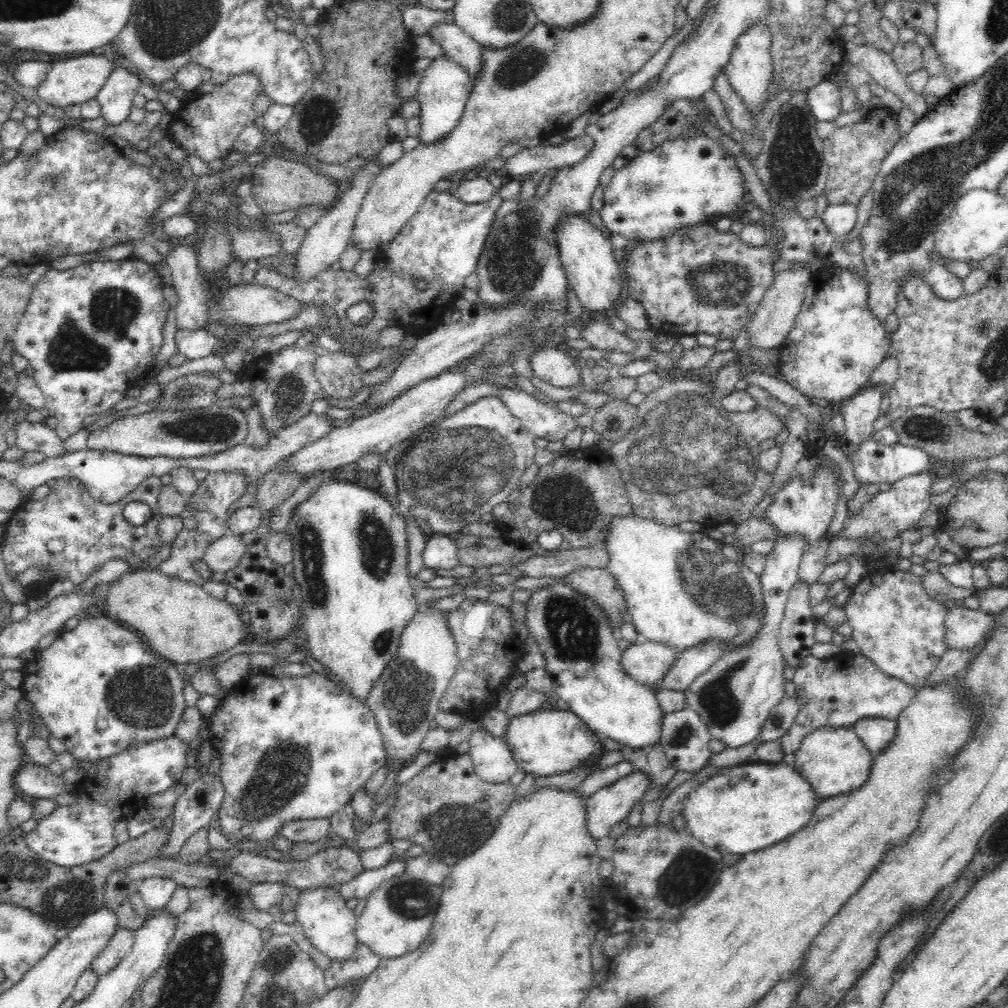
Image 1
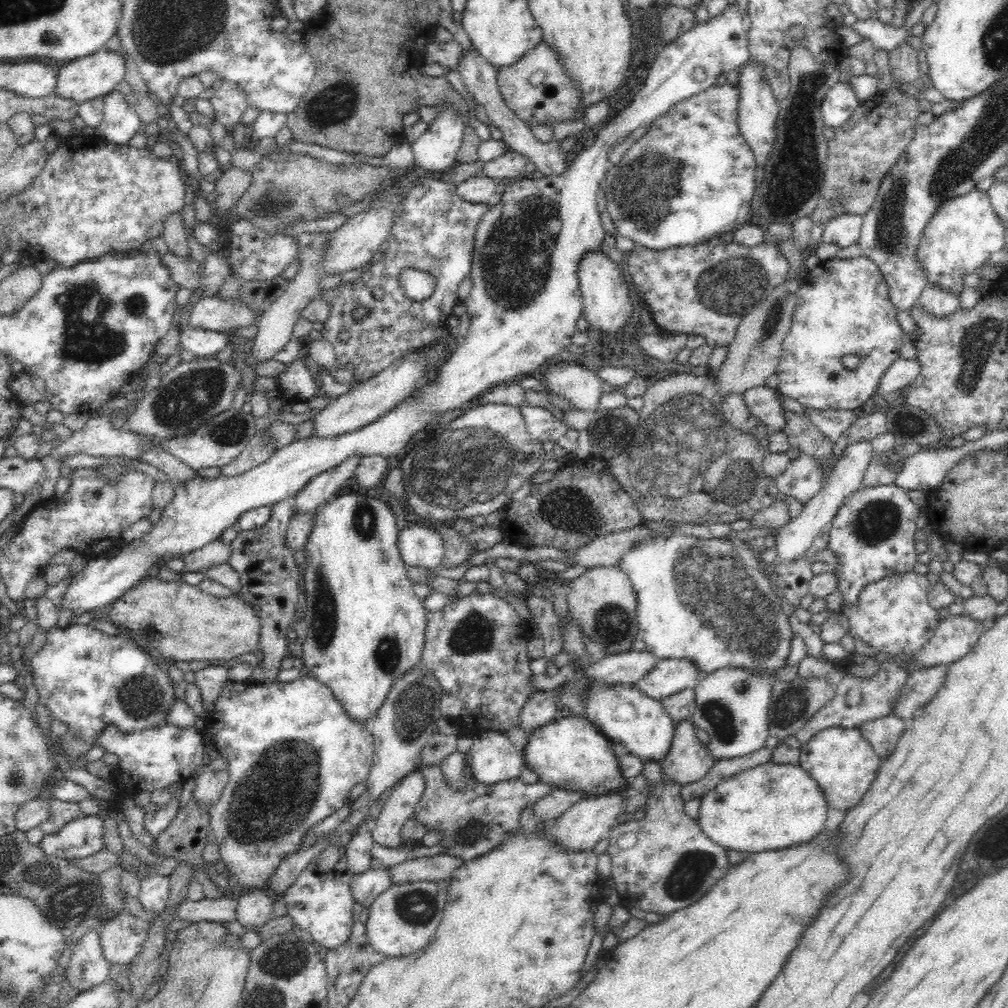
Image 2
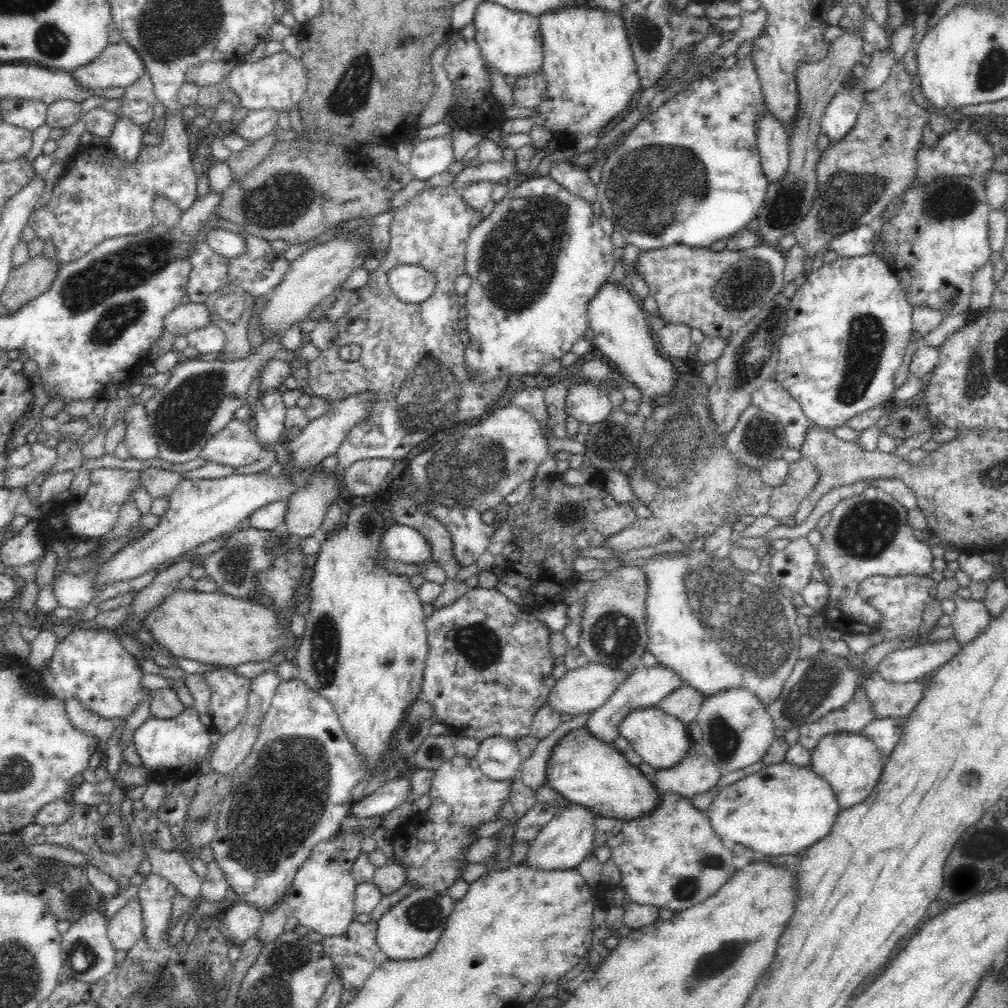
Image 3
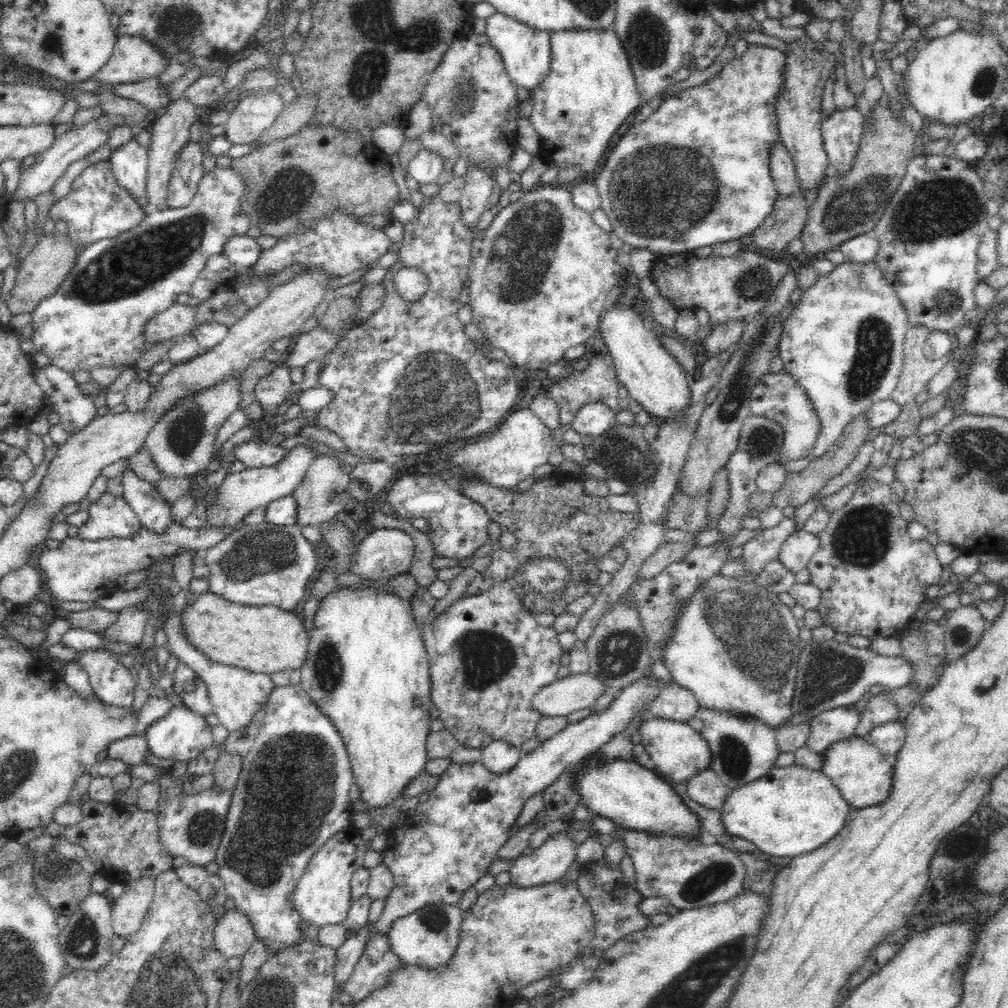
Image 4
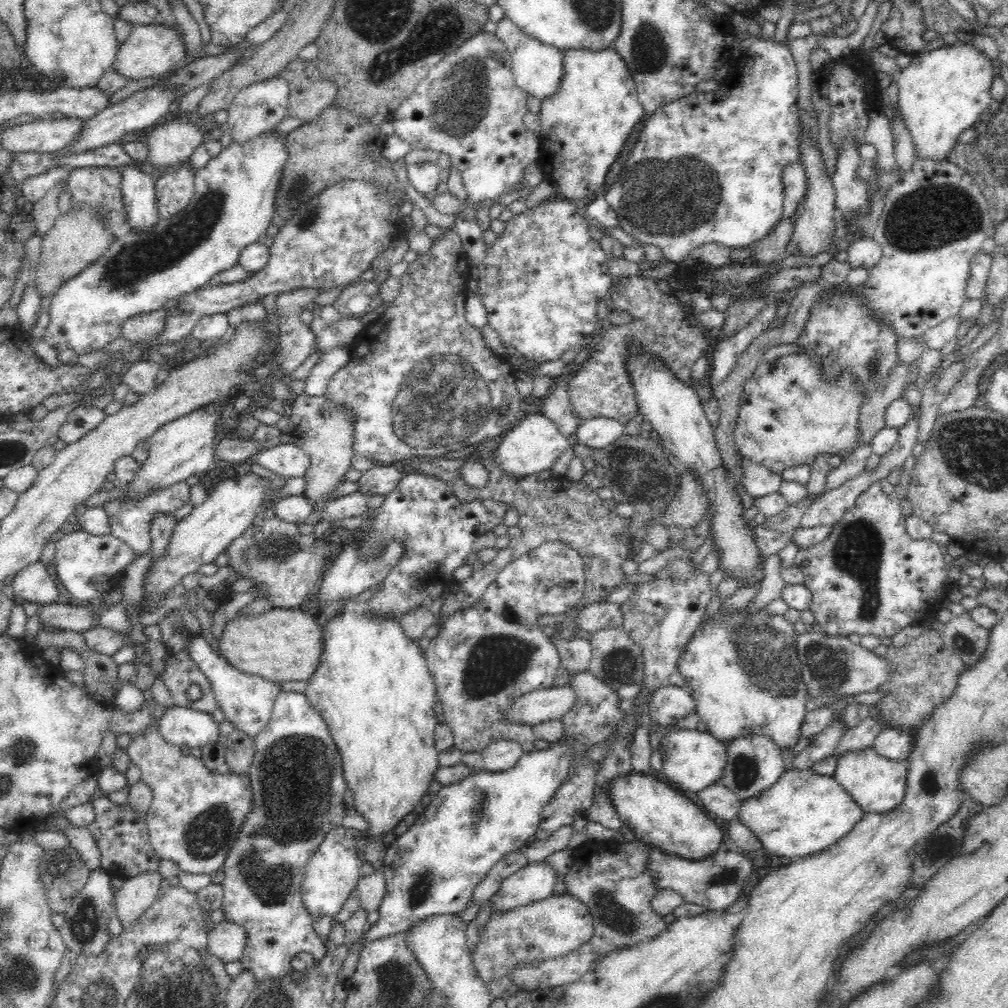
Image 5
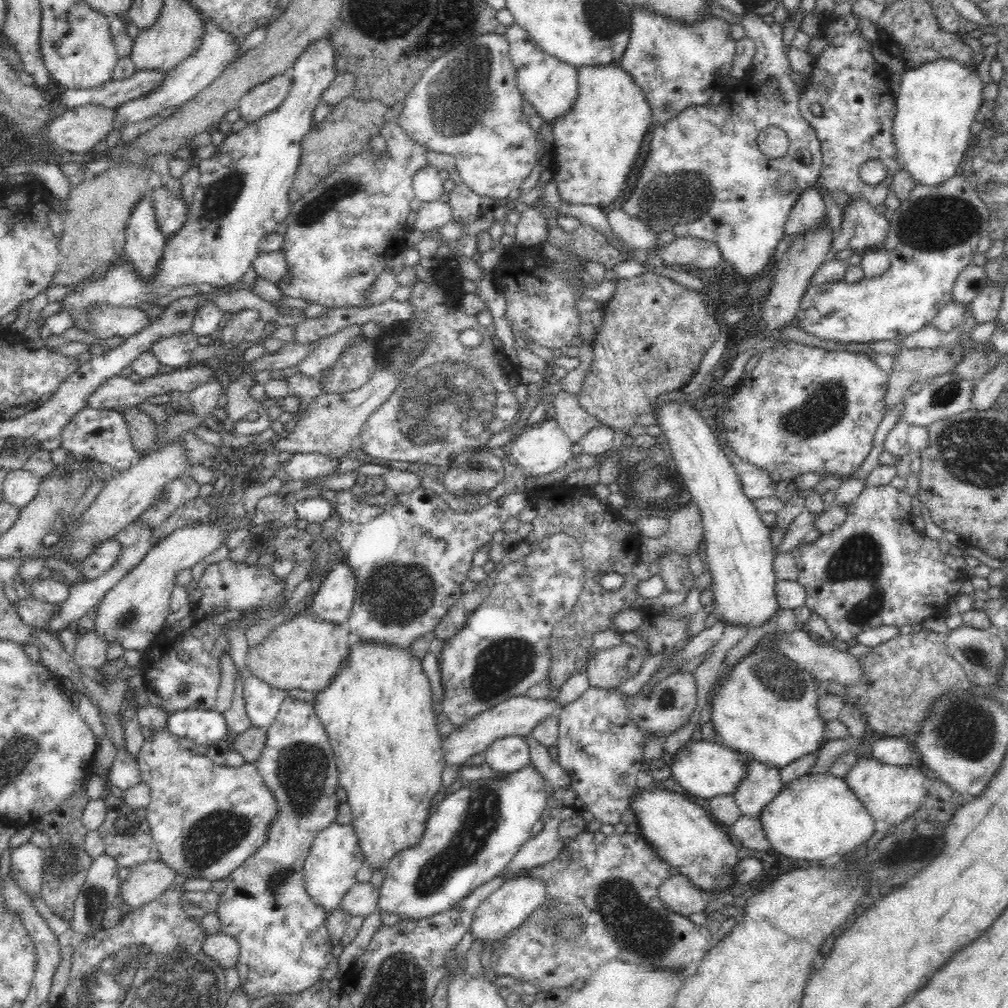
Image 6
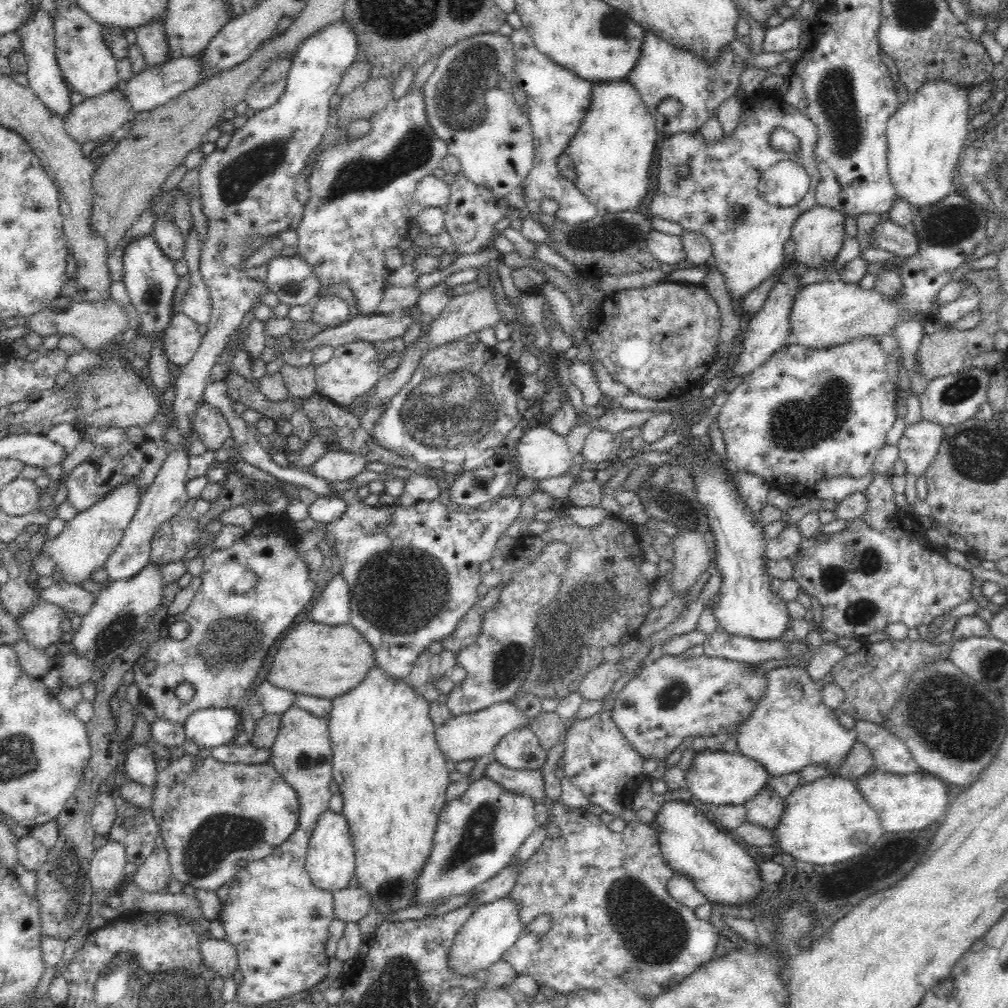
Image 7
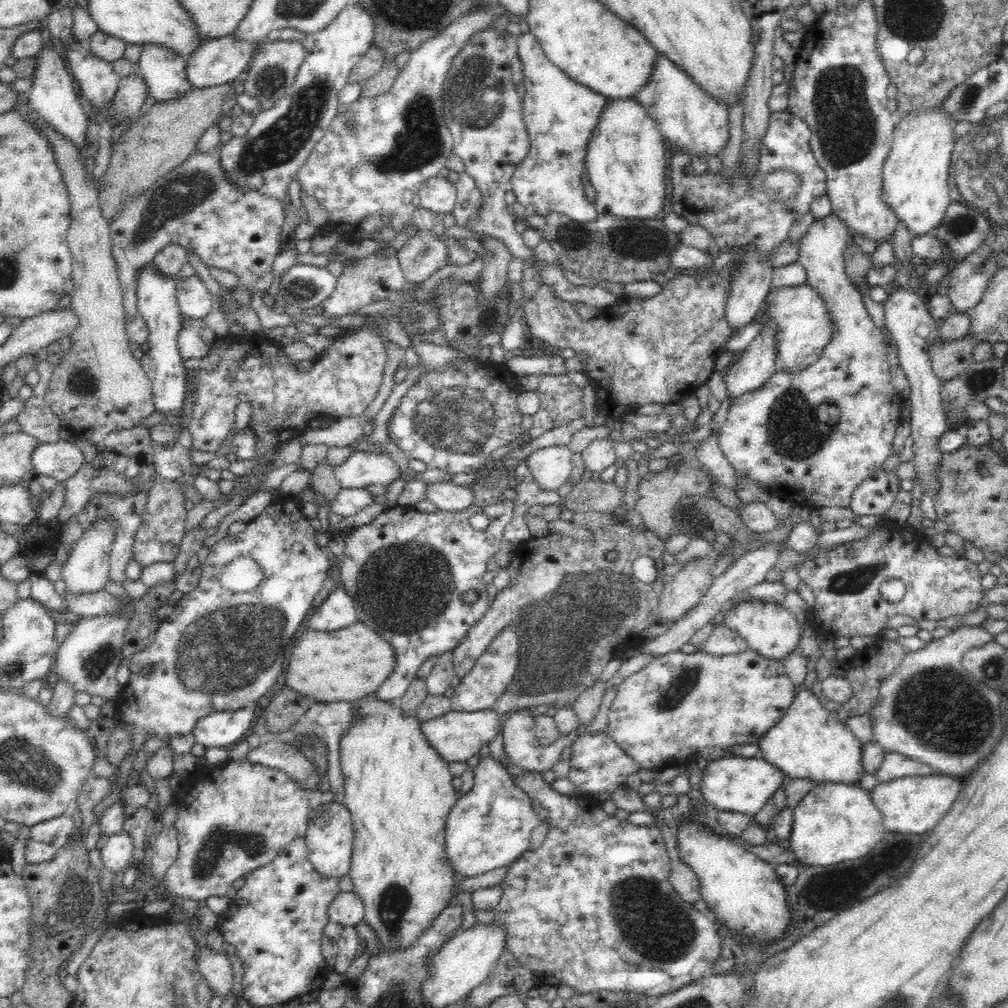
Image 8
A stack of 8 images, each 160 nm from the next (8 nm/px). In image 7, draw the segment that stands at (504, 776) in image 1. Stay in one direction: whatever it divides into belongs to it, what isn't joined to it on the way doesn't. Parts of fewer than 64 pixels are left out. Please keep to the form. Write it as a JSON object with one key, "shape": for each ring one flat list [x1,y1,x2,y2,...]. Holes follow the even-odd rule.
{"shape":[[524,727,502,737,494,747,491,759,509,769,536,770,546,762,546,751,532,730]]}

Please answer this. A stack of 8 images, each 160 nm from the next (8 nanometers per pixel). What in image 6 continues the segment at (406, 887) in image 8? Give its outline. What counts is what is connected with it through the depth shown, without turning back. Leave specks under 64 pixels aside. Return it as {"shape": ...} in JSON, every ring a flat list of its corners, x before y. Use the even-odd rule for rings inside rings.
{"shape":[[351,635,346,662,339,665,334,676,330,678,328,686,324,686,320,692,314,693,312,704,320,722,325,726,325,731,335,752,339,772,339,786,342,786,347,792,347,803,352,809,352,816,354,816,352,826,356,830,358,841,360,841,360,851,366,857,365,864,370,865,372,868,378,868,378,870,382,868,385,871,394,854,412,847,420,841,425,832,429,810,431,809,430,800,442,787,440,782,442,782,442,770,444,770,445,765,443,750,441,749,442,738,437,729,437,714,433,709,434,703,432,701,430,681,424,669,422,669,422,661,414,656,410,649,403,648,403,646,394,646,387,642,366,642]]}

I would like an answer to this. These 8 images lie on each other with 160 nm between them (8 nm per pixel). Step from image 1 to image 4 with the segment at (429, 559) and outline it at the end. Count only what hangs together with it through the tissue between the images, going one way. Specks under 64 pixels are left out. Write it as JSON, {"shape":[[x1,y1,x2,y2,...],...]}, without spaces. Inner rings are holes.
{"shape":[[374,528,372,533,357,544,355,555,351,560,351,572,383,583,392,577,408,573,412,558,414,558,414,540,410,534,398,528]]}

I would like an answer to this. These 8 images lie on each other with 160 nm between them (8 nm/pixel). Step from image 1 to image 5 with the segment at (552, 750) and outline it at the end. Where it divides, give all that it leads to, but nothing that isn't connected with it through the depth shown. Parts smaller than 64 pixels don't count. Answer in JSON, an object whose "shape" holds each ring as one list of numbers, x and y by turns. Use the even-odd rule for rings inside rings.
{"shape":[[632,770,630,774,622,774,608,784,606,791,608,791,608,797,610,797,620,821,634,833,637,840,668,854,675,854,688,860,700,860,700,858,706,858,708,854,716,853,723,842,722,830,716,826,711,818,708,818,704,808,699,808,676,786,666,785,650,772,642,773]]}

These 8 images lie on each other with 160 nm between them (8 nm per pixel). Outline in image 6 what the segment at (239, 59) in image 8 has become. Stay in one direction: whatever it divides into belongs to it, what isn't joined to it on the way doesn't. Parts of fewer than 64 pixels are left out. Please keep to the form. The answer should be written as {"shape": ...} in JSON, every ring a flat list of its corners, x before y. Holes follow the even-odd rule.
{"shape":[[139,70,134,71,130,78,124,80,110,79,102,86,90,89,66,89,60,96,59,102,66,109,94,105,114,109,116,106,150,94,160,86,167,71]]}

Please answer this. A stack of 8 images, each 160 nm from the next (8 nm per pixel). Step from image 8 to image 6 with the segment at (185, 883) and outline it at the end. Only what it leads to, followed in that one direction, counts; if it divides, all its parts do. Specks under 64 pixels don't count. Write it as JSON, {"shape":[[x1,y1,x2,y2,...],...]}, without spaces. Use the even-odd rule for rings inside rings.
{"shape":[[212,709,179,710,166,714,166,726,167,730,150,728,151,734,148,739,144,738,137,754,140,780,151,790,151,801,141,813,142,817,148,822,154,848,160,853,159,861,173,868,176,874,182,874,186,879,200,878,210,882,224,879,265,844,269,823,279,814,276,801,254,763,218,766,206,755,185,749,178,742,182,737,190,738,197,745,210,746,218,740,229,739,230,733,220,712]]}

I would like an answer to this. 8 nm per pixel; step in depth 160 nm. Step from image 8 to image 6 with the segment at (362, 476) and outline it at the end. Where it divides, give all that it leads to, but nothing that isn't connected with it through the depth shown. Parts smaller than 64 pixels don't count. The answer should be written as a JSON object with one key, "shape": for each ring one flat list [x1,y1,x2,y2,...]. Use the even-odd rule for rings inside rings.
{"shape":[[292,453,287,461,280,462,279,474,290,481,310,481,334,471,340,461,318,453]]}

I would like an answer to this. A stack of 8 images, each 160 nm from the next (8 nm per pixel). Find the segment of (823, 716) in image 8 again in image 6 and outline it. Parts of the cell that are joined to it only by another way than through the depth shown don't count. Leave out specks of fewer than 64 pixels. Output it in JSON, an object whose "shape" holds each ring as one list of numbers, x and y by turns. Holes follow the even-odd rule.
{"shape":[[773,632,762,636,752,647,749,654,740,658,735,665,718,670,718,677,712,684,707,697,710,708,710,720,714,724,714,732,718,741,753,758,776,768,782,768,794,762,796,758,814,752,825,742,825,722,818,715,818,692,813,676,802,670,793,660,786,658,781,652,771,650,783,637,783,632]]}

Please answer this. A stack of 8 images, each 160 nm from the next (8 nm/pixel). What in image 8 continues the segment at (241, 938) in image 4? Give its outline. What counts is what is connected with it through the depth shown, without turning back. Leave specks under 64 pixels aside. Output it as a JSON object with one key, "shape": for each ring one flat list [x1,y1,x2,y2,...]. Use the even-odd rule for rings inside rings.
{"shape":[[204,944,204,946,200,946,197,966,214,995,227,996,231,993,234,974,229,956,226,953,215,952]]}

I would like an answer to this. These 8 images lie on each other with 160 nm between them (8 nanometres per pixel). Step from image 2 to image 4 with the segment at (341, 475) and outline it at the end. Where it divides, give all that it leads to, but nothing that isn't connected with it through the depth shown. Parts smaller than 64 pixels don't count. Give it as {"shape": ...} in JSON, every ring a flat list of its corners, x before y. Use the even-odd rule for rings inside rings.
{"shape":[[437,194,424,197,417,207,415,217,403,224,403,238,398,242,398,260,386,269,383,281,380,285,384,287,384,302,380,304,378,310,372,313,370,318,355,319,354,324,348,327,344,335,338,340,337,346,333,348,330,353,327,353,323,360,323,368,321,369,318,385,326,388,333,395,332,401,324,406,317,418,317,423,322,427,326,427,332,432,335,432,346,446,346,451,360,457,362,460,368,459,372,461,384,460,388,454,394,456,408,456,410,454,418,454,419,452,426,452,435,447,455,441,456,438,466,438,471,436,480,436,486,432,492,432,498,424,504,420,514,411,516,398,518,398,518,379,520,373,512,366,504,364,504,362,496,362,496,360,488,360,484,358,482,352,476,348,468,335,464,333,464,325,458,319,458,310,461,306,458,303,458,296,462,290,462,282,468,278,468,264,470,262,470,246,476,234,476,227,471,228,467,226,461,218,461,210,458,202,444,202],[402,266,415,266,419,268,430,279,430,286,428,292,422,296,421,299,408,302,402,298,397,298,393,290,392,276,394,272]]}

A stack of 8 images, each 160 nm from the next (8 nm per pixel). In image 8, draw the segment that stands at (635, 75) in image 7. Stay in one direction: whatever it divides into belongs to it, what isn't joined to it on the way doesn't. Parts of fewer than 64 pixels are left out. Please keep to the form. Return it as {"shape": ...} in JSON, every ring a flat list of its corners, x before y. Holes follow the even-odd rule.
{"shape":[[657,50,648,81,636,90,635,99,652,115,657,130,671,144,670,147,687,150,693,157,702,154,709,160,728,143,728,104,708,94,682,67]]}

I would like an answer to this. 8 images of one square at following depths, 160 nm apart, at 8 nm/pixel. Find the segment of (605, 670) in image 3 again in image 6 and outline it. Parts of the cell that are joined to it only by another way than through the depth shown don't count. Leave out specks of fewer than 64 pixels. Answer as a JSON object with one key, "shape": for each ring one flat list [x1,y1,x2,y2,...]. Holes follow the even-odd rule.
{"shape":[[528,695,508,698,507,701,500,702,499,705,477,714,470,722,464,723,458,729,455,728,452,734,442,738,441,749,445,764,450,766,464,765,468,758,474,754,483,753,498,738,505,736,524,737,532,732,532,729,536,728,539,722,557,714,560,708,562,706,559,704,559,700,549,696,542,699,532,698]]}

